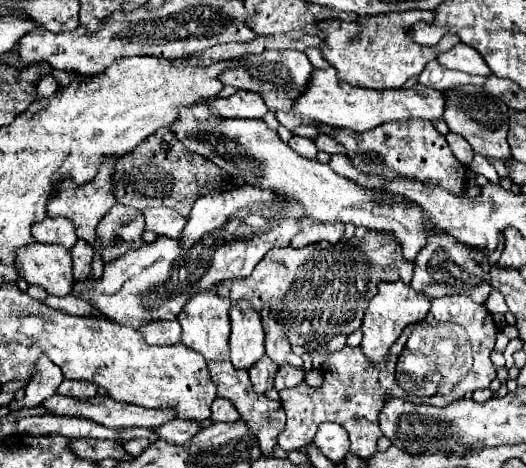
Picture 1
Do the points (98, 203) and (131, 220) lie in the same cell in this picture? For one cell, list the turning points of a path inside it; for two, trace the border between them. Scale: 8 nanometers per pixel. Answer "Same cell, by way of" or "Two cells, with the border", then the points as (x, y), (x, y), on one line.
Two cells, with the border (93, 246), (97, 239), (98, 223), (117, 202)

